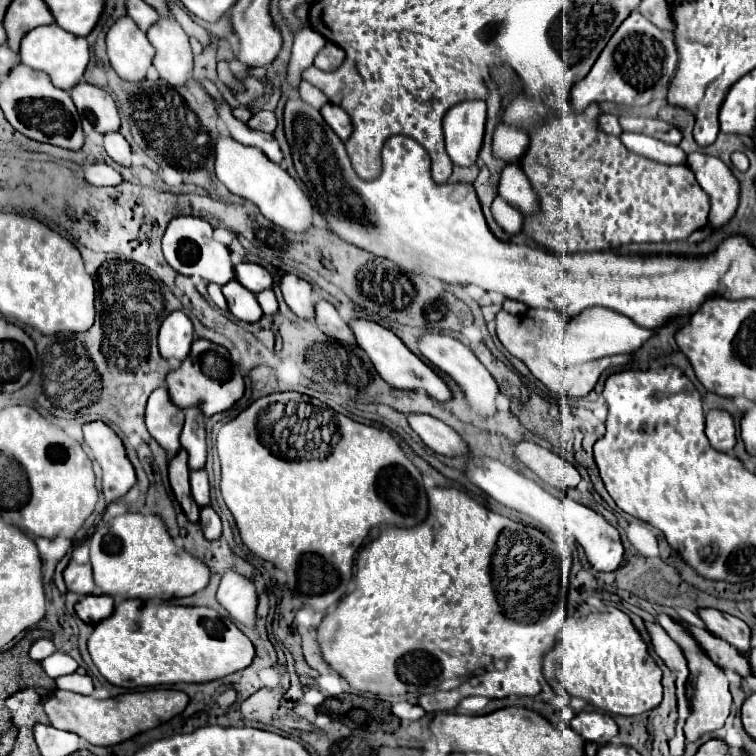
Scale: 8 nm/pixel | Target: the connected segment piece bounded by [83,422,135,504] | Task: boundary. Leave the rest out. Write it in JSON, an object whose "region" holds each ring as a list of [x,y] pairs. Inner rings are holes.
{"region":[[[105,422],[83,424],[85,444],[93,450],[93,458],[103,470],[105,502],[123,498],[135,484],[135,470],[127,458],[121,438]]]}

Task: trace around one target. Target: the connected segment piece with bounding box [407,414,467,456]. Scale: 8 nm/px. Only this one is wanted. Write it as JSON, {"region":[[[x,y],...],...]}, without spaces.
{"region":[[[407,414],[407,422],[413,428],[413,432],[419,434],[419,438],[433,450],[445,456],[459,456],[465,454],[467,446],[461,440],[461,436],[443,424],[441,420],[427,416],[427,414]]]}

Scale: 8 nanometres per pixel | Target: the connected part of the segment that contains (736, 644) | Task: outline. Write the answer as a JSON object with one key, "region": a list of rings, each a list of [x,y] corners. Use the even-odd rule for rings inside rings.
{"region":[[[701,608],[701,610],[697,610],[697,614],[705,622],[705,628],[709,632],[723,638],[725,642],[729,642],[733,648],[737,648],[741,652],[749,650],[751,632],[743,620],[739,620],[731,614],[725,614],[721,610],[715,610],[715,608]]]}

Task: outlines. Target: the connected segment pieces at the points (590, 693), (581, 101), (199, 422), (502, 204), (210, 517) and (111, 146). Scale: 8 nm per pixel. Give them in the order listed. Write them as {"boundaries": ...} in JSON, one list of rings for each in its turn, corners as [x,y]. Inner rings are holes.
{"boundaries":[[[[581,604],[561,628],[557,646],[545,656],[543,676],[555,692],[583,698],[587,704],[611,714],[635,716],[661,704],[661,670],[629,616],[613,606],[597,610]]],[[[633,10],[629,18],[617,28],[611,36],[603,52],[599,54],[597,62],[593,64],[591,72],[579,80],[571,90],[571,110],[583,112],[589,104],[603,102],[603,100],[639,100],[639,102],[615,102],[625,106],[645,106],[653,100],[657,92],[667,92],[669,80],[675,74],[677,66],[677,48],[673,36],[665,30],[653,26],[639,10]]],[[[199,406],[185,410],[185,426],[181,432],[181,446],[189,454],[189,468],[197,470],[205,466],[207,446],[205,446],[205,414]]],[[[497,196],[491,204],[491,210],[493,210],[493,218],[495,222],[509,234],[517,234],[521,232],[521,224],[523,224],[523,214],[511,206],[509,202],[505,202],[501,196]]],[[[203,506],[201,508],[199,524],[201,524],[201,530],[203,530],[207,540],[215,540],[215,538],[221,536],[221,520],[219,520],[217,512],[211,506]]],[[[119,132],[103,134],[103,148],[119,166],[131,166],[131,148]]]]}

